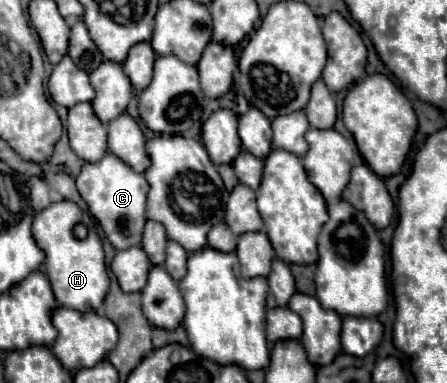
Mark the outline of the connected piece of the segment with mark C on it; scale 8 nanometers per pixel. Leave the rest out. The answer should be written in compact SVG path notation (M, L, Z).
M105 154L97 164L85 164L77 176L77 190L87 202L89 212L103 228L107 240L117 250L125 250L141 244L143 226L145 226L145 204L149 184L143 174L133 172L123 160L117 160L113 154Z

